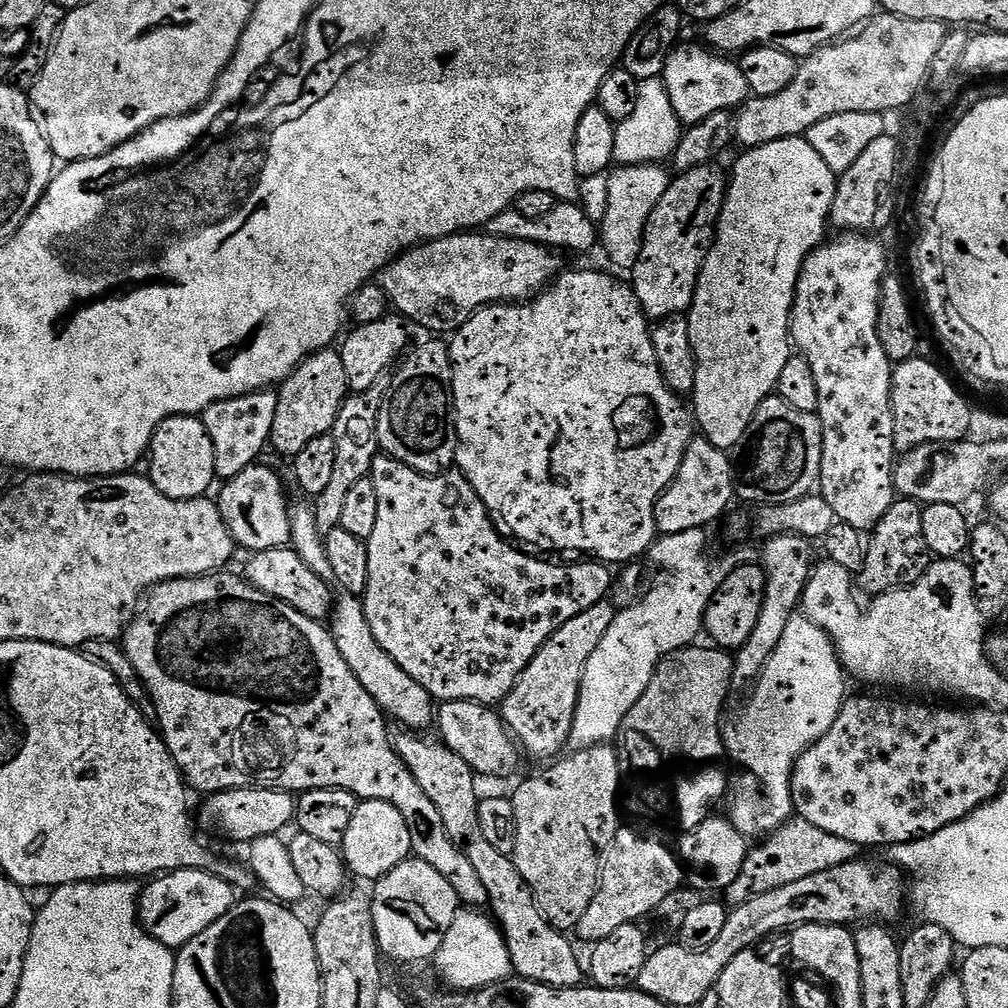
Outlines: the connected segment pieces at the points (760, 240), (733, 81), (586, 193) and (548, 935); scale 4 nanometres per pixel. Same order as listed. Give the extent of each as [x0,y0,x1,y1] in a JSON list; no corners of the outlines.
[[686,136,837,449],[662,43,749,127],[486,176,608,252],[394,734,586,988]]

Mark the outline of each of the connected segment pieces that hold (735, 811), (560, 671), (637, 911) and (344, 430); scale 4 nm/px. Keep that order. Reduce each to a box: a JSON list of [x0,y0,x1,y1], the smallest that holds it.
[[726,614,846,838],[498,598,617,762],[574,826,686,942],[312,383,386,537]]

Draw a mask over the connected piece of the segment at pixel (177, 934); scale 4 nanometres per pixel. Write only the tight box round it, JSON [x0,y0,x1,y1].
[138,868,234,950]

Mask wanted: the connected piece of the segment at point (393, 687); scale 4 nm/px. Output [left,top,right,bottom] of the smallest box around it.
[330,595,437,730]

